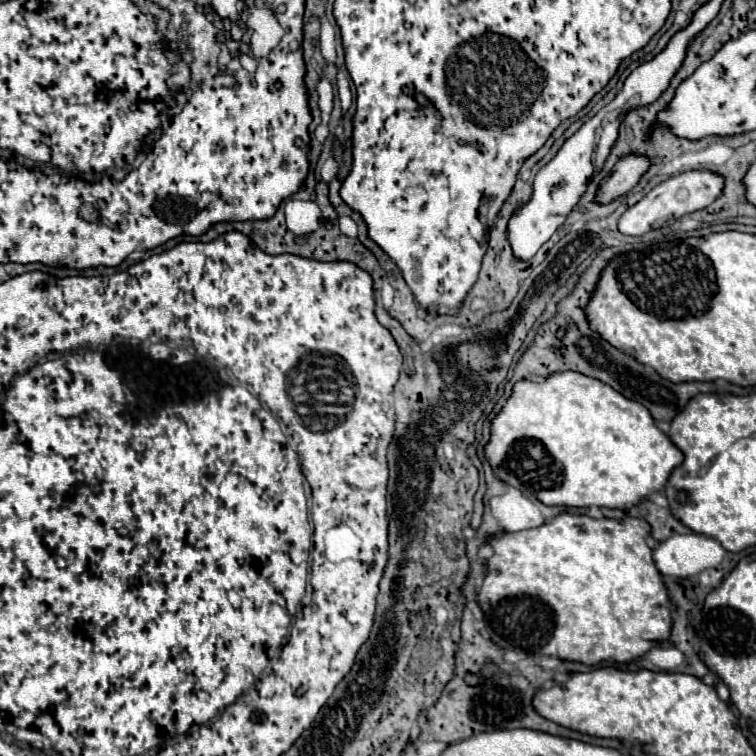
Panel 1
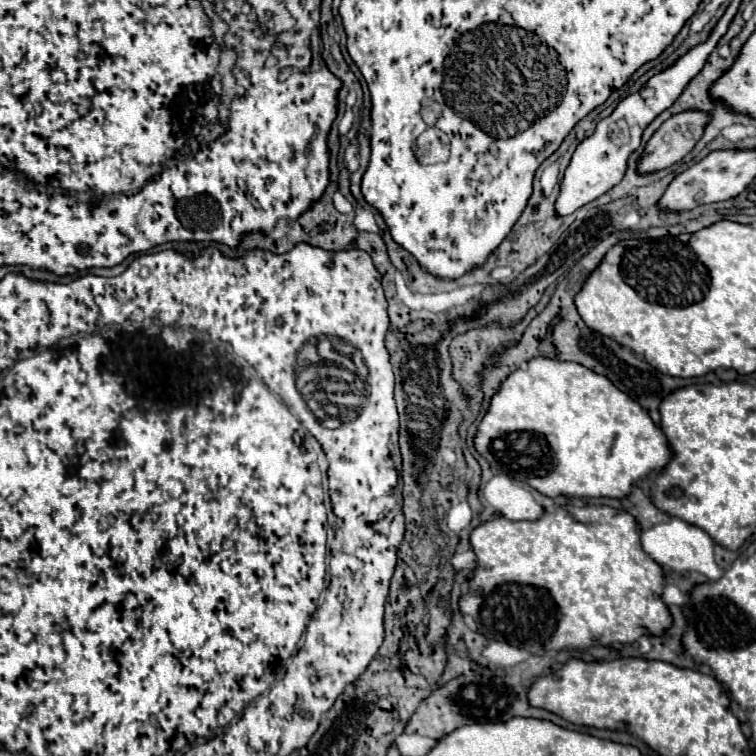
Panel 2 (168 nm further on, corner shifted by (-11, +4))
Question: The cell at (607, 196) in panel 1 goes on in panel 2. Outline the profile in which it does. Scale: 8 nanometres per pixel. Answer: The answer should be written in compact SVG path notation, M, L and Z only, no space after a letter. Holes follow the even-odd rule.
M689 109L667 119L645 147L645 155L639 163L641 173L653 173L681 161L703 137L711 115L699 109Z

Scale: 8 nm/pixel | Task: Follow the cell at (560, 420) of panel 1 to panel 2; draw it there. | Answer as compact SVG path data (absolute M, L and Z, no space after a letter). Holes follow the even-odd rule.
M549 357L529 359L527 369L515 369L499 385L485 417L477 425L473 445L477 453L489 461L493 471L523 481L547 497L573 495L619 499L629 493L635 481L651 475L651 471L659 471L671 457L667 439L663 439L663 433L639 403L619 391L607 377L579 363Z

